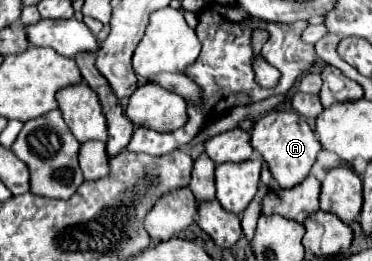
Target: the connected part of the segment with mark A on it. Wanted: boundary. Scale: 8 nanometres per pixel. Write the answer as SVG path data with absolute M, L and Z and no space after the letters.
M269 111L267 115L259 117L251 131L251 145L269 165L273 179L283 189L295 187L299 181L303 181L303 177L309 175L309 169L313 167L321 149L321 143L317 135L311 131L309 123L295 111Z

